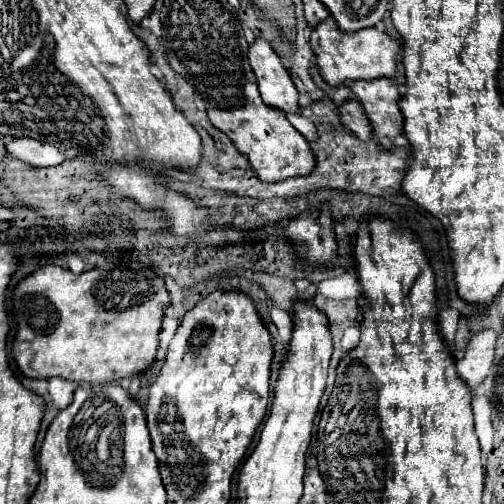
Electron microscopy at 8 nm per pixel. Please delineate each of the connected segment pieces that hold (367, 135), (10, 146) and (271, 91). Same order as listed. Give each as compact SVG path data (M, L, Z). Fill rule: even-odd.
M355 97L341 107L341 121L345 127L349 127L363 141L369 141L375 137L371 121L365 117L361 101L357 101Z
M29 137L13 139L5 143L5 149L11 157L23 163L29 163L31 167L53 167L65 161L65 155L57 147L49 143L41 143L37 139L29 139Z
M257 37L255 43L249 45L249 63L251 69L257 77L257 85L259 85L259 93L261 99L271 105L277 107L285 113L297 111L297 89L291 81L289 71L283 67L279 55L273 51L273 47Z

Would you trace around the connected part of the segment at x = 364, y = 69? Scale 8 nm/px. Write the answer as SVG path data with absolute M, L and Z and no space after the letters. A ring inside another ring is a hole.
M329 15L323 19L311 33L311 49L317 55L317 67L323 75L323 79L329 85L341 85L345 81L355 79L377 79L377 77L393 77L397 71L397 53L401 49L401 43L393 37L389 37L385 31L379 31L377 27L367 27L361 31L341 31L335 23L335 19Z

